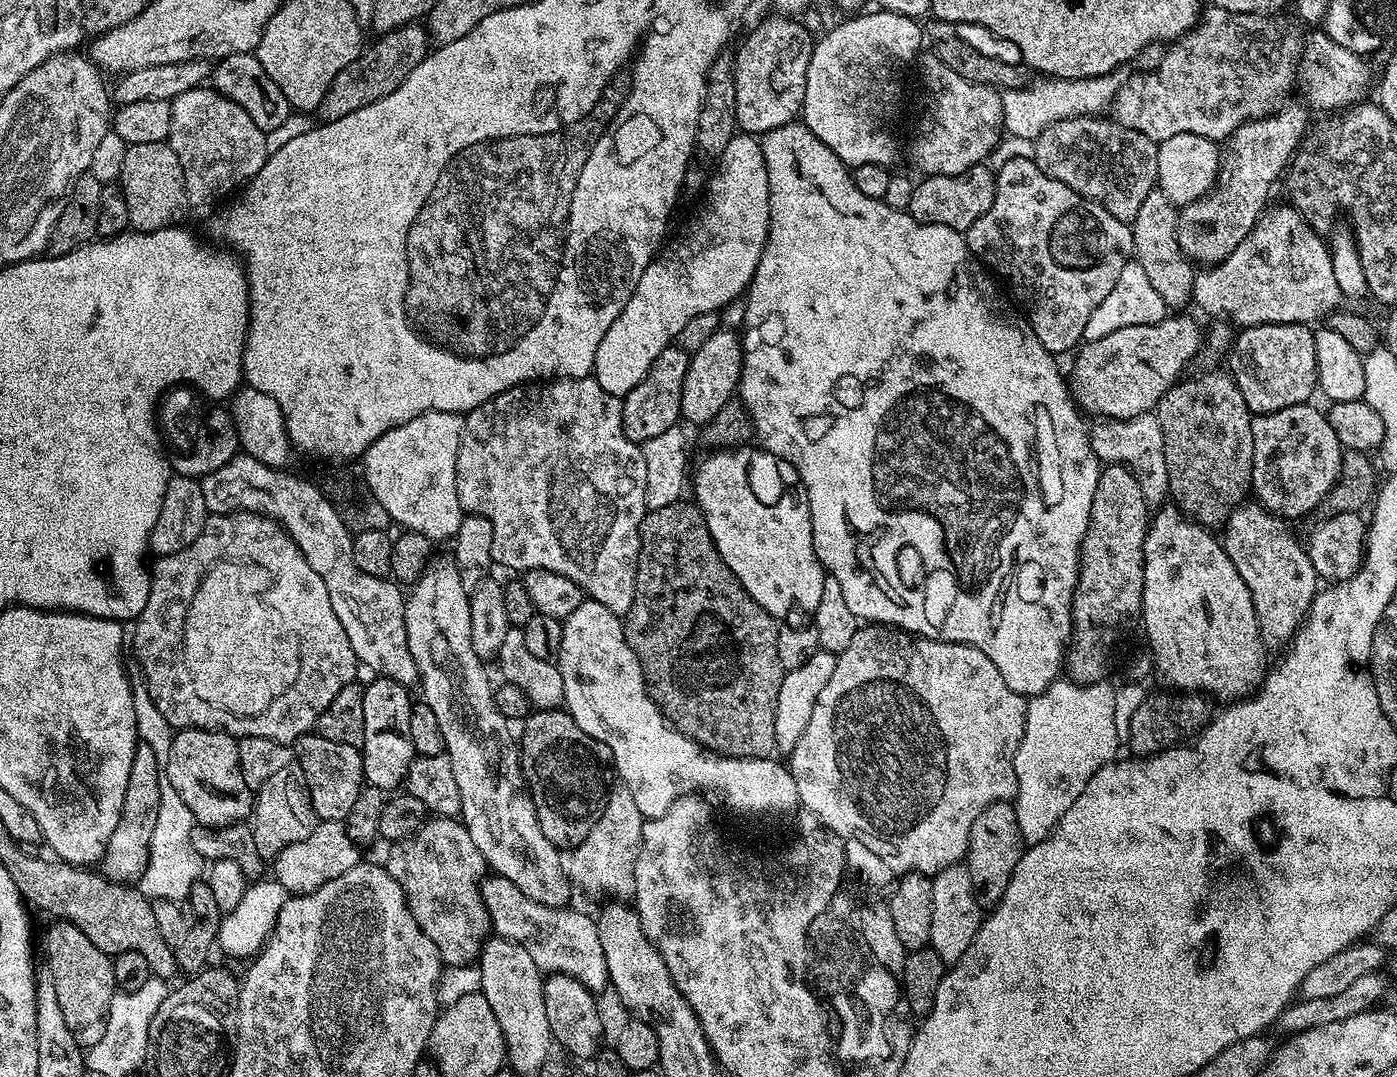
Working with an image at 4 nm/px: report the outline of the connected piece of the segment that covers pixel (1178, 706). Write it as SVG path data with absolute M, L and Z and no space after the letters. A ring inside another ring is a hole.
M1163 690L1148 696L1132 712L1128 720L1126 744L1132 747L1131 755L1136 758L1154 756L1169 747L1179 746L1200 735L1200 732L1214 715L1213 701L1198 692Z

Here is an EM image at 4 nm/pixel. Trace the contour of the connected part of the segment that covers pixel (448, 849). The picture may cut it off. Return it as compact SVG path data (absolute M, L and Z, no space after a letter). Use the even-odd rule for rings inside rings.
M429 818L416 833L405 840L395 841L391 848L392 853L386 861L388 872L396 879L398 886L402 886L408 899L410 914L414 914L414 922L418 922L426 938L430 938L430 942L438 946L441 961L450 968L472 964L479 957L484 941L489 939L492 923L480 897L480 882L489 871L489 867L482 858L482 850L474 846L474 838L470 838L468 827L456 818Z

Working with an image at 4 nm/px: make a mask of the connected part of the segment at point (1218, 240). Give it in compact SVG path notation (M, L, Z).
M1303 103L1287 104L1269 115L1238 126L1236 133L1226 141L1228 149L1223 149L1215 188L1201 200L1179 209L1178 246L1182 246L1184 255L1197 265L1221 264L1238 242L1250 234L1269 207L1272 183L1285 175L1294 153L1301 147L1300 135L1308 128L1309 109Z

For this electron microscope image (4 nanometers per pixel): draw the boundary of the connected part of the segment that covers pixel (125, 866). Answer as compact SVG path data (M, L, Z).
M137 743L120 821L104 846L103 875L109 880L115 880L117 884L139 881L140 875L146 870L150 854L150 837L153 836L154 826L158 823L158 782L161 775L162 766L158 762L158 754L154 754L150 746Z

